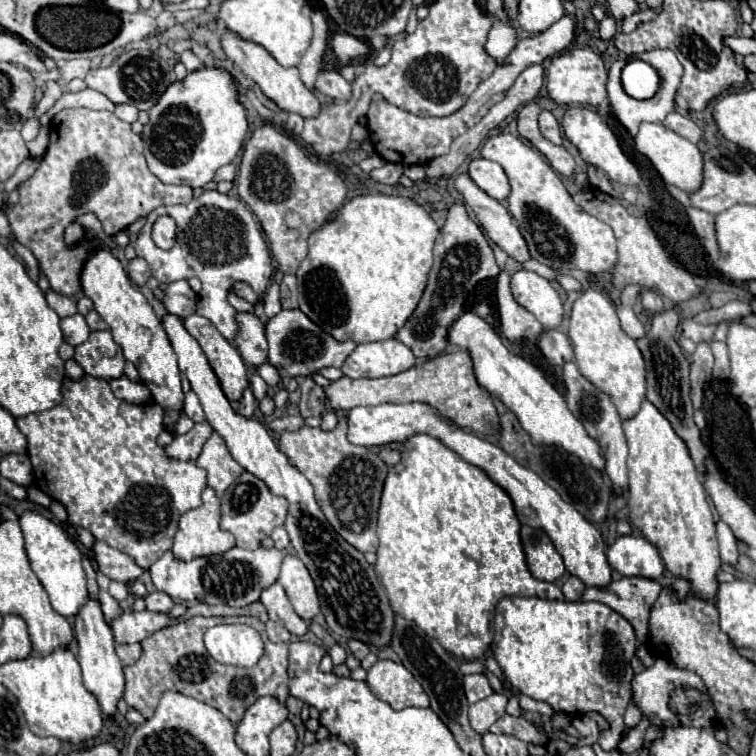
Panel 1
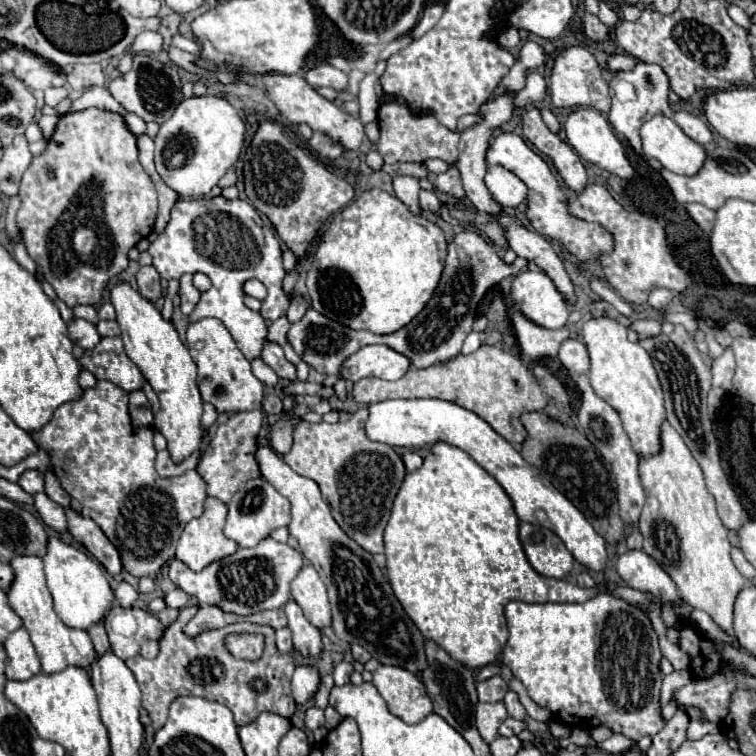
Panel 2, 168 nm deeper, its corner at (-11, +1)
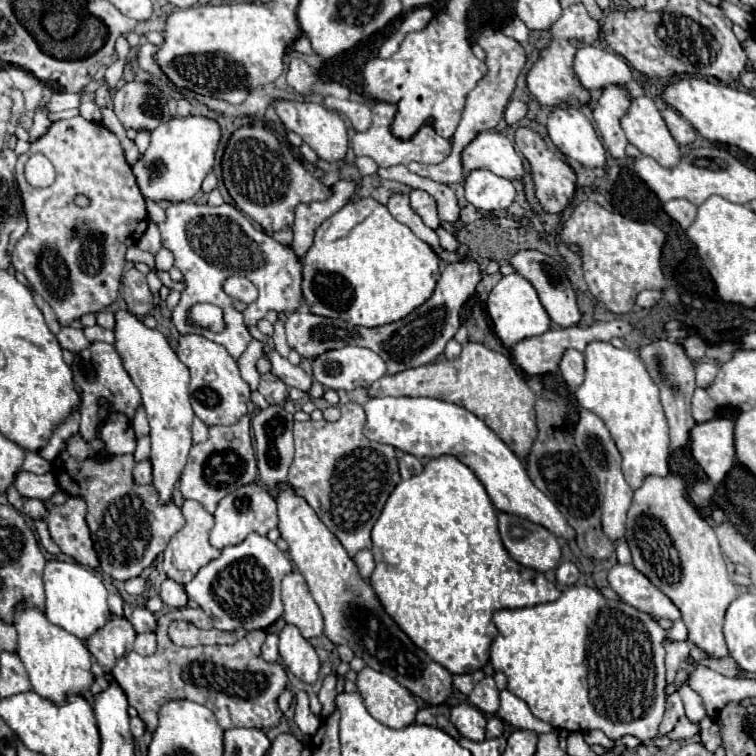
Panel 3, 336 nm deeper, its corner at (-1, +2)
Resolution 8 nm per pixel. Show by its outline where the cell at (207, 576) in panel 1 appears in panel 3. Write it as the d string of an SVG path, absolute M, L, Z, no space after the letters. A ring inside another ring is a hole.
M249 534L241 544L227 546L221 550L221 556L205 564L195 578L185 584L185 592L189 600L195 600L203 612L211 618L213 626L219 630L235 630L235 628L247 628L247 630L263 630L271 626L275 620L281 618L283 614L283 604L281 604L281 580L291 572L291 560L287 558L285 552L281 552L275 542L271 542L267 536L259 534Z

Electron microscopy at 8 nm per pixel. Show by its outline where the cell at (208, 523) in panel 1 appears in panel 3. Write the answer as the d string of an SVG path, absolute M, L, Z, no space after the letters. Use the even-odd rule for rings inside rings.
M185 500L181 510L183 510L183 516L185 516L185 526L169 540L169 544L165 548L163 570L171 580L175 580L179 584L187 584L197 574L197 570L201 566L215 560L221 552L209 544L209 534L213 530L213 516L209 512L205 512L203 504L197 502L197 500Z

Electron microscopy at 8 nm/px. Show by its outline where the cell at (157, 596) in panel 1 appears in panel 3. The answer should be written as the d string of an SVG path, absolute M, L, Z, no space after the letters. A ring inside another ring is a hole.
M165 580L159 588L159 596L171 608L183 608L189 600L183 590L183 584L177 584L175 580Z

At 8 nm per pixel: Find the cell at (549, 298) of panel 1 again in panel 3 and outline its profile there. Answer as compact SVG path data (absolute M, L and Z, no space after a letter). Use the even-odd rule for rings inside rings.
M517 272L507 274L507 276L503 276L499 280L499 284L491 290L485 306L487 306L487 314L489 314L491 322L493 322L495 334L501 338L501 342L507 348L511 348L513 344L517 344L523 338L539 336L539 334L547 332L551 328L549 314L545 312L539 296L537 296L537 290L533 288L533 284L529 284L529 280L525 280Z

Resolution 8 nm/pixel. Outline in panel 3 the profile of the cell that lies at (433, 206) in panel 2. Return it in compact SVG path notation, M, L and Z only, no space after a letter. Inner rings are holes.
M439 226L439 228L437 228L437 236L439 236L439 240L441 240L441 246L443 246L443 248L447 248L449 252L455 252L455 250L457 250L457 246L459 246L457 238L455 238L453 234L449 234L443 226Z

